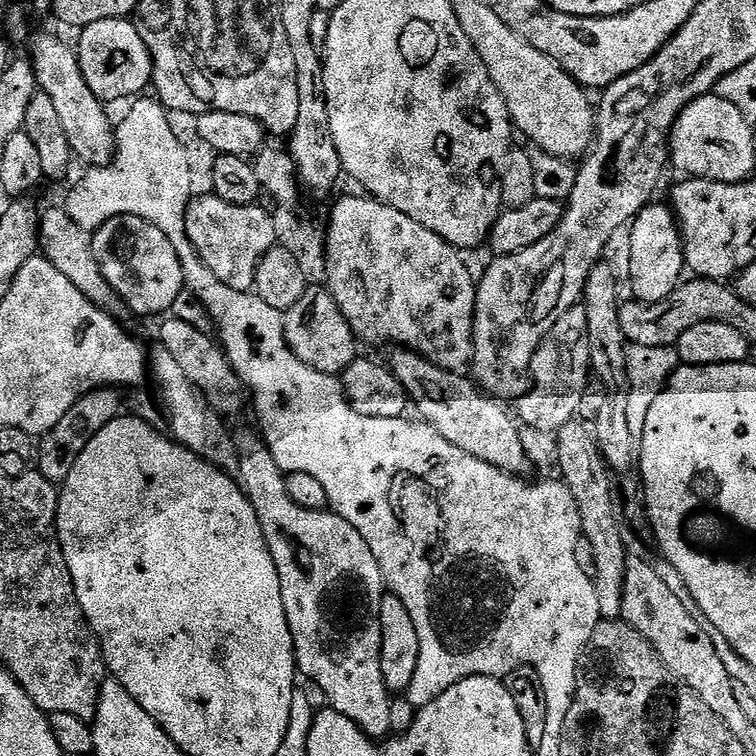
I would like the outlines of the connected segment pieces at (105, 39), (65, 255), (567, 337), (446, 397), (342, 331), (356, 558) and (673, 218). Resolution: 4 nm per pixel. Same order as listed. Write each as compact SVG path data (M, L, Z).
M131 19L103 20L79 29L78 55L86 86L94 90L100 100L124 100L141 95L144 87L152 84L152 56L148 53L142 34L138 34Z
M63 207L52 208L41 215L39 251L43 259L54 262L54 266L58 266L58 270L62 270L62 274L66 274L66 278L70 278L70 282L74 282L74 286L78 286L78 290L82 290L82 294L86 294L86 298L94 302L94 306L117 318L129 315L127 305L110 286L110 282L106 282L98 266L92 249L92 236L85 232L82 226L78 226L78 222L74 222L74 218L70 218L70 214Z
M577 306L566 310L566 314L558 318L554 330L550 330L550 334L541 342L534 354L530 387L518 400L519 423L524 426L529 424L540 432L555 434L562 426L577 419L591 366L586 310L582 306Z
M396 346L389 352L392 353L389 354L388 360L386 359L388 371L396 375L398 382L406 390L409 401L420 411L419 419L434 430L438 430L438 434L442 434L446 442L458 446L458 450L466 450L466 454L482 462L490 462L494 466L503 468L505 472L516 474L521 471L519 468L527 466L528 452L524 449L523 442L520 441L521 425L514 419L513 413L512 416L508 413L509 405L505 401L489 396L478 387L475 379L467 375L464 377L464 374L460 372L440 368L437 364L431 364L426 357L418 355L417 352L411 352L408 348Z
M305 287L302 298L294 302L284 313L284 337L290 350L306 366L319 372L342 374L357 359L358 341L352 328L346 322L342 310L338 310L338 302L329 294L327 287Z
M248 432L235 437L237 447L236 476L242 481L242 487L248 493L262 526L270 558L278 570L278 582L282 582L282 606L286 610L286 622L296 651L296 666L301 673L308 675L311 683L326 690L328 707L338 710L350 722L357 724L366 735L384 738L392 732L390 695L382 676L382 622L380 607L386 595L384 575L366 546L366 538L346 522L346 518L337 516L331 510L319 512L316 508L303 508L288 493L285 473L280 471L278 462L270 453L268 444L257 433Z
M667 203L664 204L649 204L632 221L631 261L626 276L632 279L631 295L642 304L662 302L662 298L666 298L678 287L686 272L684 241L678 217Z

